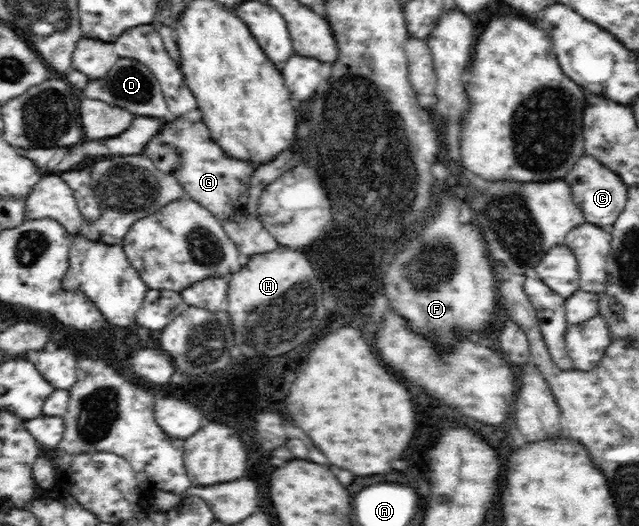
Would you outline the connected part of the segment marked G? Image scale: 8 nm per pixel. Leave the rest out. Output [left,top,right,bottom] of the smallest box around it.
[143,117,255,221]

